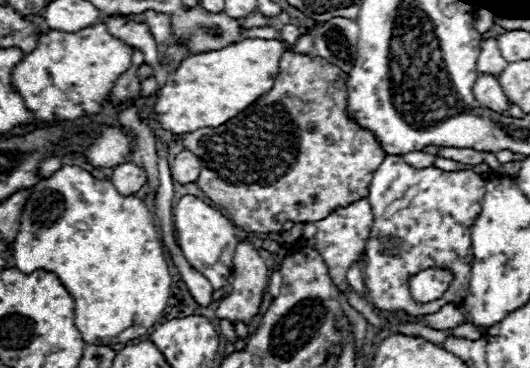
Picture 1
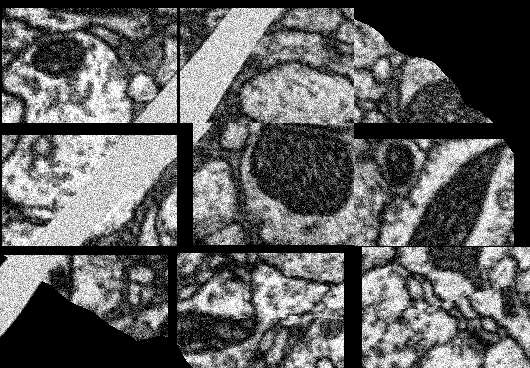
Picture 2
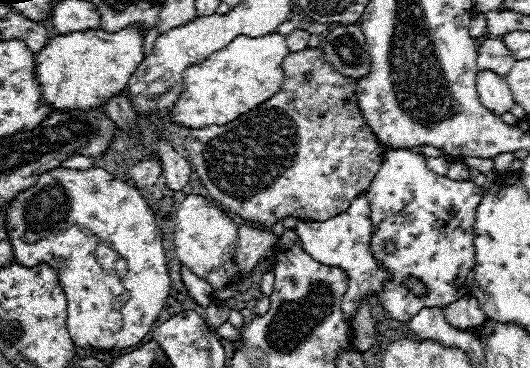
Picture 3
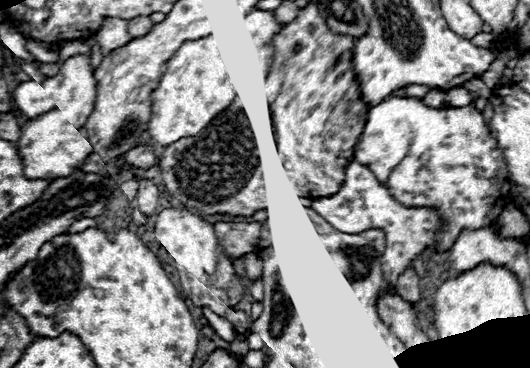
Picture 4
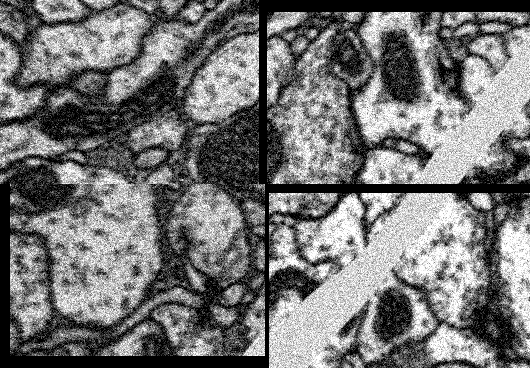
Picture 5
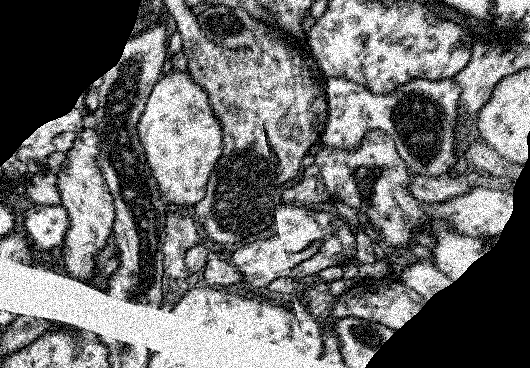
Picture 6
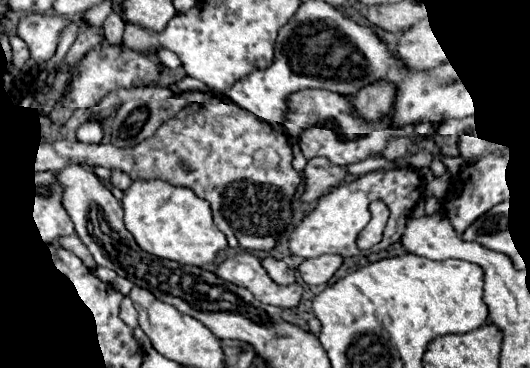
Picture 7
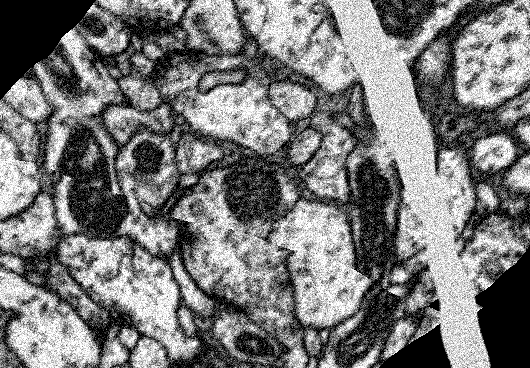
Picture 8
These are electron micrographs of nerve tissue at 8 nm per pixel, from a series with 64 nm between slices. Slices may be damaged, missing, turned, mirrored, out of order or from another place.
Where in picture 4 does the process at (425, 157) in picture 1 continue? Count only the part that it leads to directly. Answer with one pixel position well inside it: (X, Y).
(436, 98)

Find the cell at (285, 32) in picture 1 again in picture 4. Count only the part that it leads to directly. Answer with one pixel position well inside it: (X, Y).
(287, 13)

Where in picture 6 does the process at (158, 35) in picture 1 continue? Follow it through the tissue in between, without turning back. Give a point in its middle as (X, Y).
(63, 142)

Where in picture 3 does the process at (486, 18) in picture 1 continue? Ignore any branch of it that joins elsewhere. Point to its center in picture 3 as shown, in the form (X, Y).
(478, 28)

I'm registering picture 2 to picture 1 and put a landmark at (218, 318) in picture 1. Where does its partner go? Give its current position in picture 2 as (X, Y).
(134, 277)

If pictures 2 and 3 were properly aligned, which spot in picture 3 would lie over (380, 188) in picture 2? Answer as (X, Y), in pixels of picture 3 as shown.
(337, 80)

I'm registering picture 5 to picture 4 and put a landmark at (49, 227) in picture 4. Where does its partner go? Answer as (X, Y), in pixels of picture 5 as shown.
(30, 146)

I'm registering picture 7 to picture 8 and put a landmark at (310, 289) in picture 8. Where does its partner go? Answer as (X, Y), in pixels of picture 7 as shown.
(160, 193)

